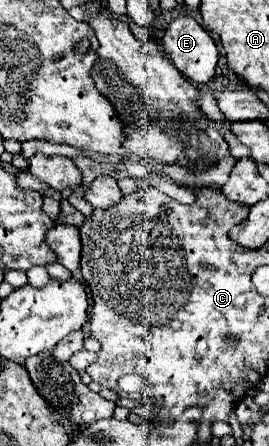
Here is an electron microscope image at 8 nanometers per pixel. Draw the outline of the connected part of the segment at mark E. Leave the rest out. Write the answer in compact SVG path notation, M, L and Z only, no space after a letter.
M179 16L169 24L169 28L163 34L163 50L167 58L173 62L173 66L193 84L207 84L215 76L217 66L217 46L213 38L191 18L191 16Z

